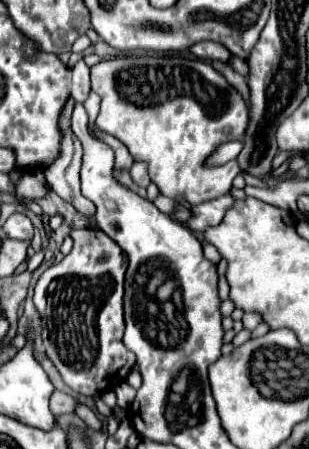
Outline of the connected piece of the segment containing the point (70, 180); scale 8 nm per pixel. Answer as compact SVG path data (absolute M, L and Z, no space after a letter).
M74 98L68 100L68 104L62 110L62 118L60 118L60 128L64 134L60 158L52 166L48 166L48 170L44 170L44 176L46 176L46 182L52 186L52 190L62 200L68 200L70 204L74 204L74 208L78 208L82 214L94 216L96 210L94 210L92 202L88 202L80 194L78 174L80 174L80 164L82 164L82 144L70 128L72 106L74 106Z

